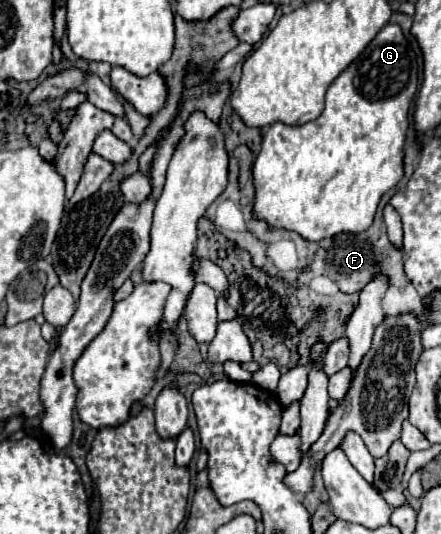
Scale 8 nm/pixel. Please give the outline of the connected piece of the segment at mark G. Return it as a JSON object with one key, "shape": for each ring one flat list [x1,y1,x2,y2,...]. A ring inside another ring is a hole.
{"shape":[[386,24,378,36,366,46,366,50,330,84,328,92,326,92,326,108,324,112,320,114,318,120,312,120,308,124,302,124,302,126,286,126,286,124,272,124,268,128,264,128,264,138,262,138,262,148,260,148,260,154,254,162,254,168,252,168,252,176,254,176,254,208,252,208,252,216,256,220,264,220,268,224,268,228,284,228,284,230,290,230,290,232,298,232,306,242,318,242,318,240,324,240,324,238,330,238,330,236,336,236,340,232,352,232,352,234,358,234,362,230,366,230,372,220,374,220,374,214,376,214,376,208,380,204,380,198,382,194,386,194,388,190,392,190,400,180,402,180,402,146,406,142,406,130,408,130,408,110,410,110,410,104,414,100,414,94,416,94,416,88,418,88,418,66,416,66,416,54,410,46,410,42,404,38,402,30,398,24]]}

